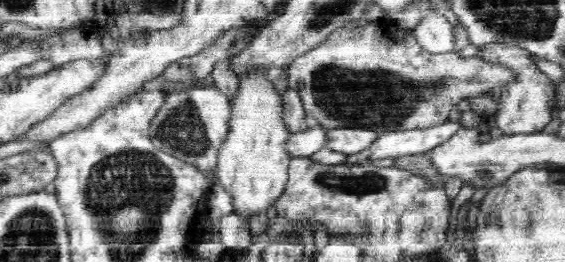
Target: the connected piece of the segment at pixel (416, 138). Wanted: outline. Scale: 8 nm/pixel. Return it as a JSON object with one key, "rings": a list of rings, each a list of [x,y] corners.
{"rings":[[[445,121],[426,129],[384,132],[373,144],[359,154],[347,155],[349,165],[360,165],[381,158],[397,158],[404,155],[428,152],[444,144],[459,129],[464,128],[459,121]]]}

